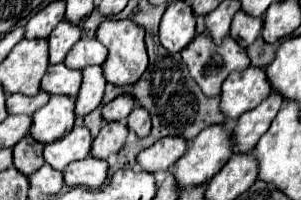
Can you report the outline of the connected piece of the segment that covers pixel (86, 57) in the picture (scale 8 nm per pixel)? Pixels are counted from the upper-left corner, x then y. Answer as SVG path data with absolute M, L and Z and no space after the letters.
M81 39L65 57L65 65L71 69L85 69L87 65L101 65L107 57L107 47L93 39Z

